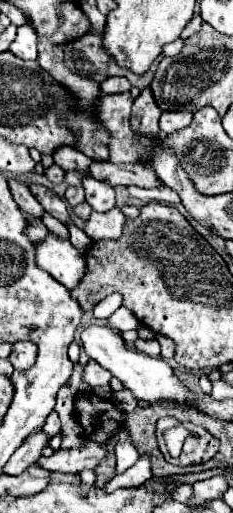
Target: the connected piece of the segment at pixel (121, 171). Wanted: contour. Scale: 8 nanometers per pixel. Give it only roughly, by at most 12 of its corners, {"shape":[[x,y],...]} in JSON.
{"shape":[[94,162],[88,176],[110,186],[162,186],[152,168]]}

